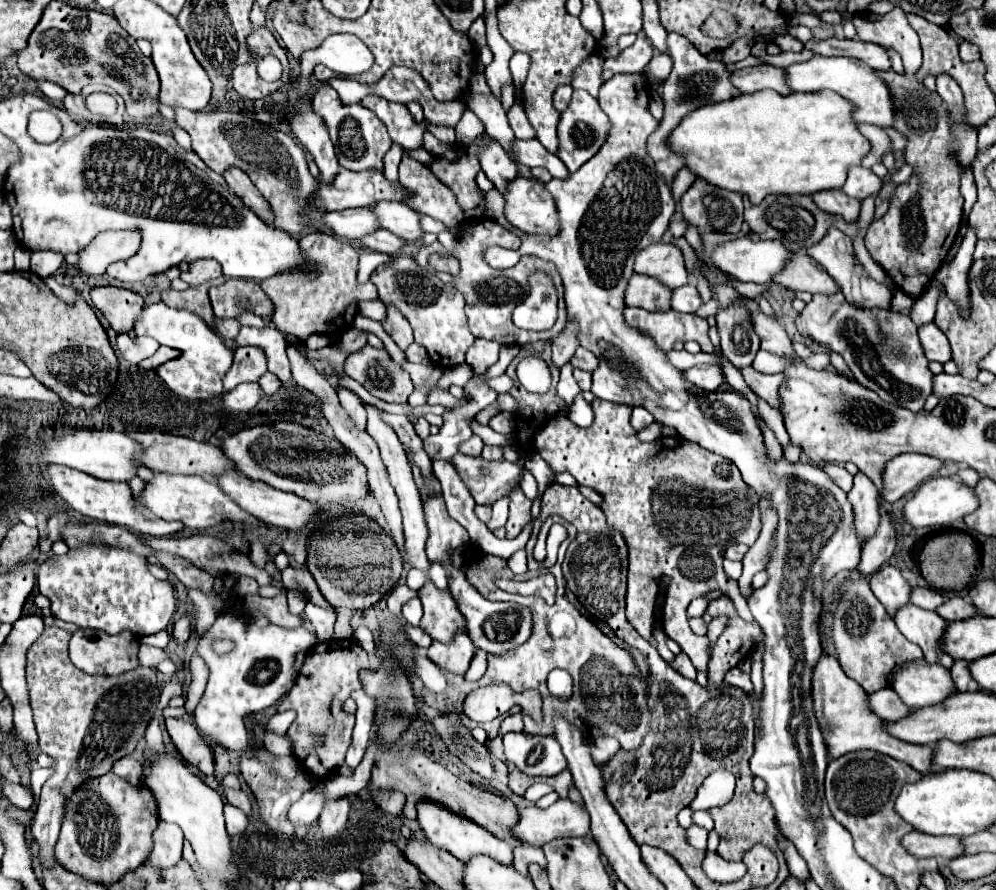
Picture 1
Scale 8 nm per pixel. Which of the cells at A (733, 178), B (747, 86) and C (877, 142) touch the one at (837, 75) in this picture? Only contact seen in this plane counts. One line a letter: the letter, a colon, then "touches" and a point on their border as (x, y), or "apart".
A: touches (834, 92)
B: touches (785, 81)
C: touches (870, 124)

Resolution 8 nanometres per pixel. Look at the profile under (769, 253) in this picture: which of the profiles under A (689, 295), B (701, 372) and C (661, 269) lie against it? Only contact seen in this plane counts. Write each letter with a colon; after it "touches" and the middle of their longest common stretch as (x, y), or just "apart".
A: apart
B: apart
C: apart

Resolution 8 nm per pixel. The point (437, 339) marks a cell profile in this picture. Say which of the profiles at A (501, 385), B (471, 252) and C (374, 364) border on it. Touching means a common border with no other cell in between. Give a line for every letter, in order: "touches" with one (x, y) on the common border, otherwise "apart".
A: apart
B: touches (463, 306)
C: apart

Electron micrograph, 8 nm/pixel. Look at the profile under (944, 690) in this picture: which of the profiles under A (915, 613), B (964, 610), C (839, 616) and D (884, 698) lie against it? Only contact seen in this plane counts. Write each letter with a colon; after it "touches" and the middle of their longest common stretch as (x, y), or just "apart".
A: touches (936, 664)
B: apart
C: touches (899, 667)
D: touches (899, 698)

